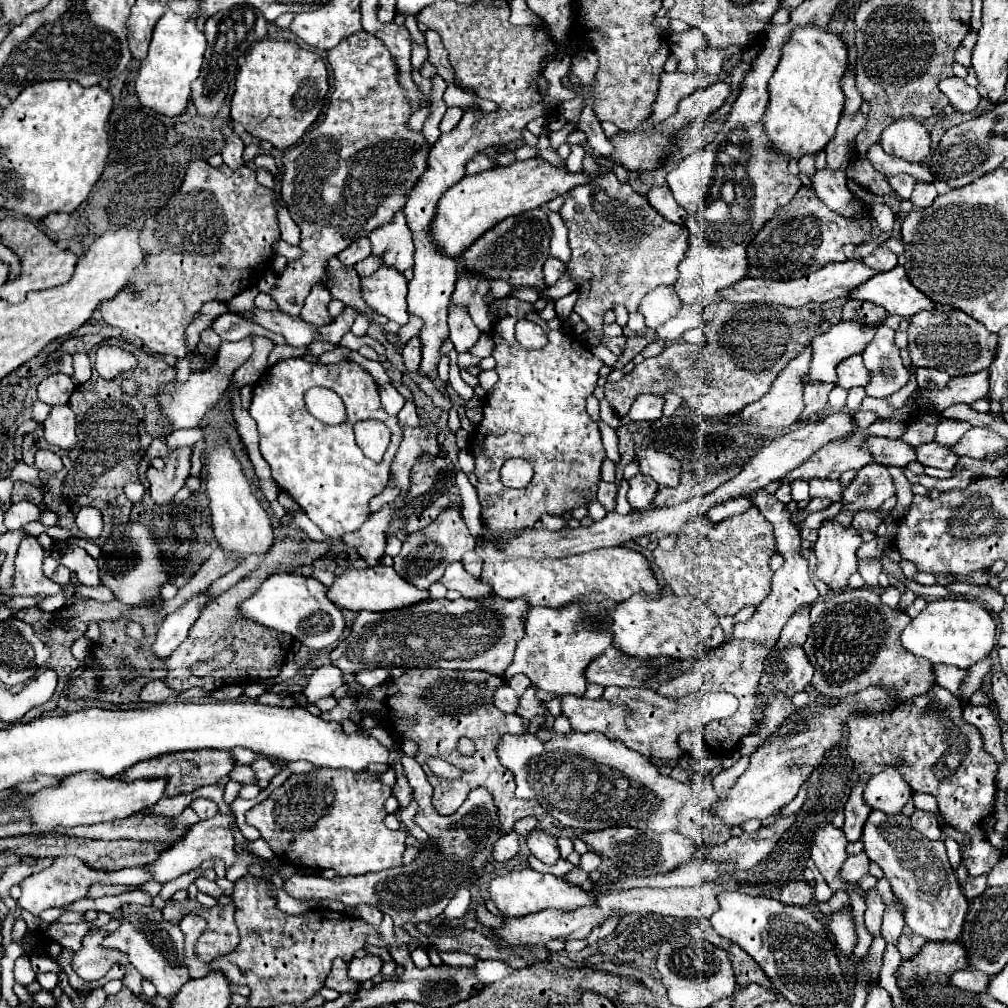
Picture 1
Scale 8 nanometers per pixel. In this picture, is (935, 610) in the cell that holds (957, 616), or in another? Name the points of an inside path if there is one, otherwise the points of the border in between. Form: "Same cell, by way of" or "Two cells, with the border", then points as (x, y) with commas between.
Same cell, by way of (947, 612)

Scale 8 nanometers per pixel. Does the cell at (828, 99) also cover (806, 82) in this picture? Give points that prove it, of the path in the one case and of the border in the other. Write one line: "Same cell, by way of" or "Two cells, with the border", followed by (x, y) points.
Same cell, by way of (818, 89)

